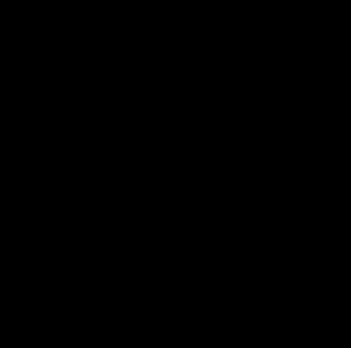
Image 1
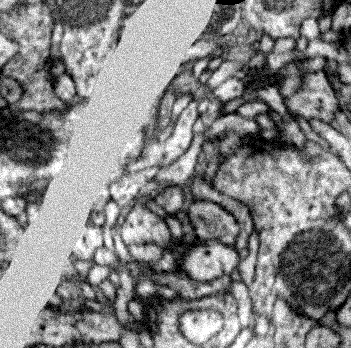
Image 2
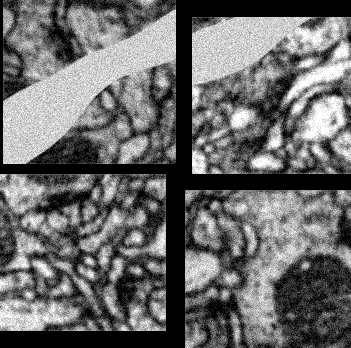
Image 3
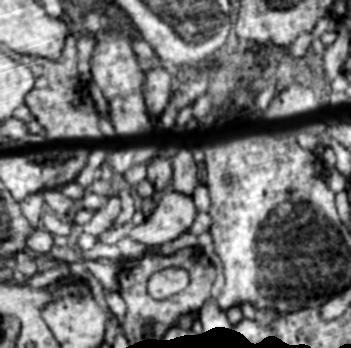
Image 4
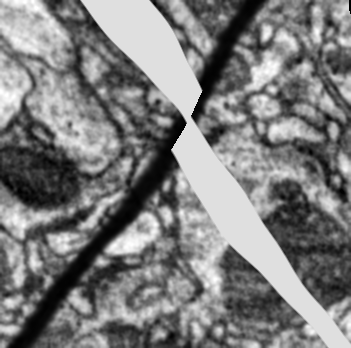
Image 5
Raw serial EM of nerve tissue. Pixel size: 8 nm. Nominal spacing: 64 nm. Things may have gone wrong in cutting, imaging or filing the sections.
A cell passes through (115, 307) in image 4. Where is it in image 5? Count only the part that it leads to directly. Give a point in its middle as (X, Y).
(79, 298)

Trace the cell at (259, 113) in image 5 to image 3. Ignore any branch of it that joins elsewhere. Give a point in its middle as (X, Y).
(267, 162)

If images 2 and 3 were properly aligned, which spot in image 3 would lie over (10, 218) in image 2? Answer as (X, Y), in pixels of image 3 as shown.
(28, 230)

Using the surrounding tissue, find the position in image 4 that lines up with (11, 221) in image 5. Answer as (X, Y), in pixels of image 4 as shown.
(13, 177)

